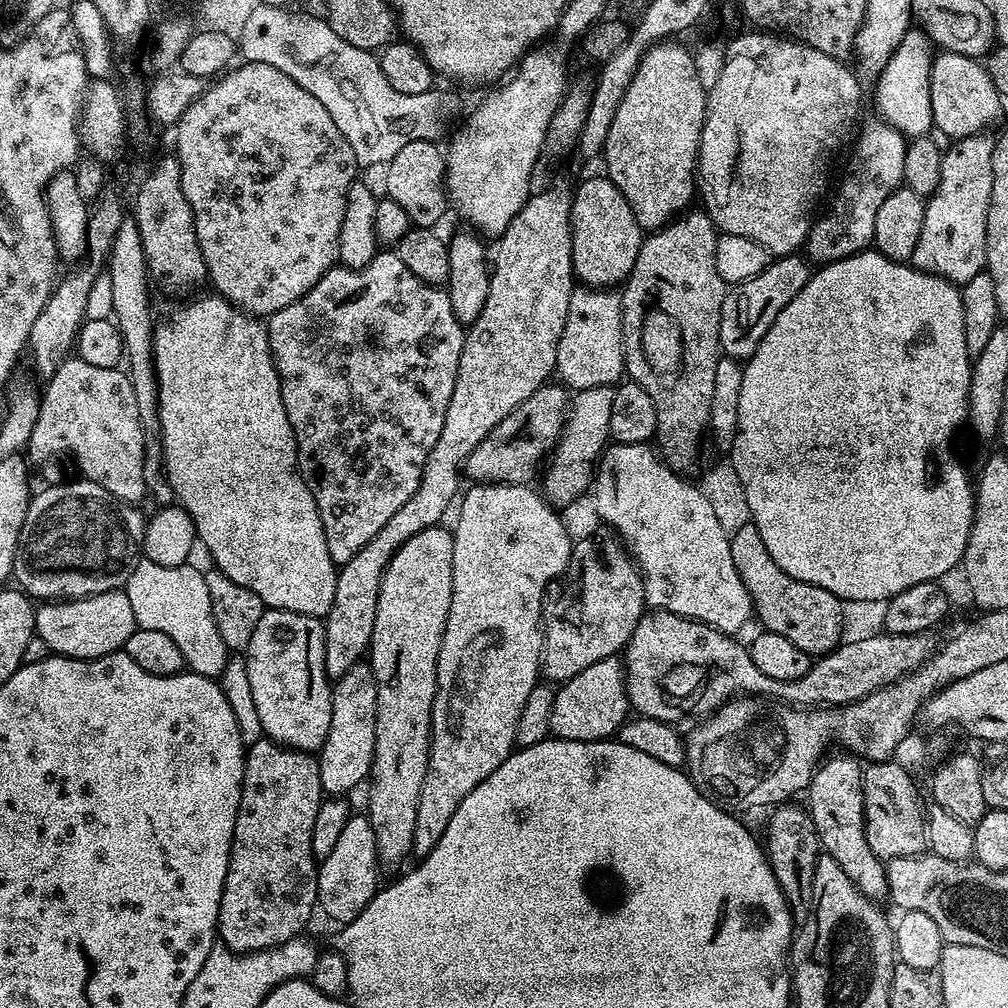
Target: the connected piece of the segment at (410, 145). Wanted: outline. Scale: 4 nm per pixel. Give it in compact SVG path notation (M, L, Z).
M410 140L386 165L388 173L384 176L384 188L388 191L385 192L387 199L398 202L417 228L435 229L444 211L450 208L446 187L446 156L435 146L431 140Z

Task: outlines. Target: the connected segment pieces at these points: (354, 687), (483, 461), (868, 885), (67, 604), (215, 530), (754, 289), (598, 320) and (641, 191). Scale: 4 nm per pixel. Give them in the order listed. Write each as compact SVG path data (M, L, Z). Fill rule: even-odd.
M361 662L350 666L350 670L346 670L346 674L332 684L330 734L326 734L326 742L318 753L322 786L329 797L343 797L348 794L344 792L369 779L374 762L377 710L378 690L371 663Z
M549 382L530 394L526 402L510 410L510 414L506 414L506 418L502 418L502 422L498 422L498 426L494 426L494 430L490 430L490 434L486 434L478 446L474 446L463 470L463 475L467 479L469 476L469 481L478 484L531 485L535 476L537 479L546 457L560 439L560 431L564 428L570 407L569 393L559 383L555 383Z
M851 754L839 755L829 755L812 775L806 789L806 808L820 836L821 849L834 858L842 870L846 870L846 878L858 886L866 899L880 902L880 899L888 896L888 869L885 861L880 860L874 850L870 850L870 842L866 842L862 764Z
M123 590L44 602L36 610L36 635L46 642L49 653L72 656L76 660L96 660L121 651L126 638L130 638L137 627L134 610L130 610L130 598Z
M219 294L200 296L181 308L176 308L164 321L155 325L152 334L152 359L154 361L154 379L160 398L160 424L163 436L163 471L170 486L173 487L175 499L188 512L196 527L199 543L208 547L212 560L219 571L224 572L238 586L246 586L262 598L268 608L281 608L291 612L301 612L317 618L327 617L330 606L334 602L336 574L338 566L330 558L330 550L326 550L326 534L322 526L322 518L318 514L318 506L314 502L314 494L306 486L300 469L296 463L296 439L290 426L290 418L286 418L286 406L282 402L280 379L270 354L267 327L257 317L241 312L235 304ZM260 432L272 432L272 456L252 456L256 448L264 444L264 436Z
M789 254L773 259L762 270L762 274L741 284L731 285L725 291L718 322L721 353L741 362L751 358L762 338L766 338L766 330L770 330L774 318L778 318L778 314L782 314L785 306L796 297L798 290L806 286L809 275L809 261L803 255Z
M573 287L570 310L566 314L566 326L558 342L555 370L555 375L561 376L559 379L569 389L612 386L625 375L624 319L620 313L620 297L621 293L616 290Z
M657 42L641 56L640 65L636 67L634 78L618 106L618 114L614 114L602 153L602 161L608 167L608 179L622 190L634 210L634 218L644 230L663 228L691 205L688 203L692 200L692 192L694 196L694 173L698 168L706 92L695 74L693 53L676 43L680 42Z

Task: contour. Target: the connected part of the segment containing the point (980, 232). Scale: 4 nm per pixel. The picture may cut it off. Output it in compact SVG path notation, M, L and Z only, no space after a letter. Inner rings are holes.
M988 134L967 136L955 141L944 153L942 170L938 178L938 186L927 197L924 206L924 221L922 234L918 238L918 246L914 246L911 258L912 267L919 272L929 272L940 276L944 280L957 286L963 286L974 278L974 274L985 271L986 268L986 222L988 221L988 207L990 206L990 190L994 186L994 158L995 139Z

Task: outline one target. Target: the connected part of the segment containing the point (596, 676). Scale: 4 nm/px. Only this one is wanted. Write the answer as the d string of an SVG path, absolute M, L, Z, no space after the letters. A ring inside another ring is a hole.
M619 655L602 658L594 666L586 666L582 674L563 681L556 688L554 710L550 710L550 733L558 740L606 740L615 737L624 721L629 719L626 668Z

